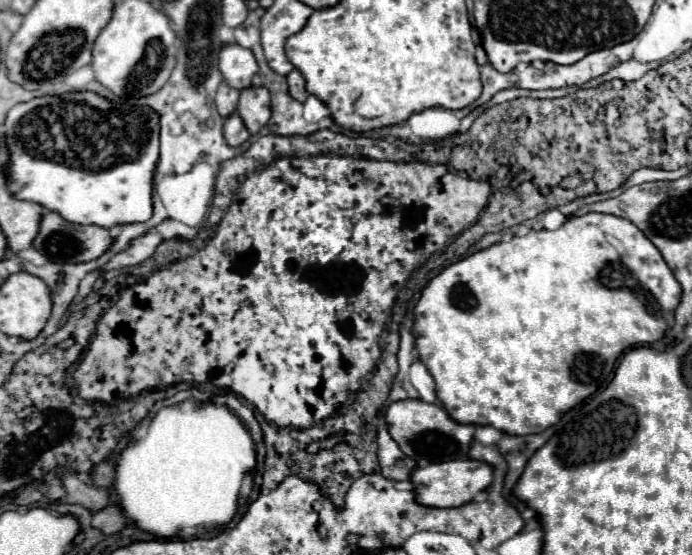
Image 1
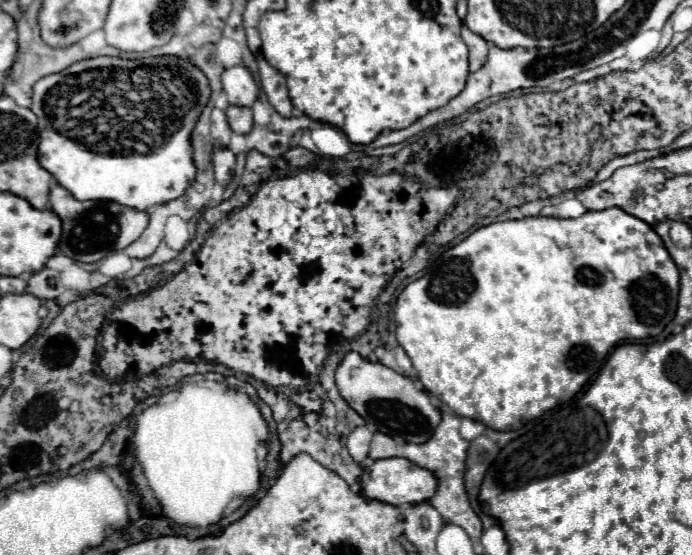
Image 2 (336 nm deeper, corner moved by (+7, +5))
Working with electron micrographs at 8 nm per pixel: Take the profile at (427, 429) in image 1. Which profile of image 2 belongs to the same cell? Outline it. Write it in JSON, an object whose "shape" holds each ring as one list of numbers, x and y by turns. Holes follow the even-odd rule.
{"shape":[[348,352,338,364,336,386,350,408,354,408,370,428,388,436,400,436,406,442,422,444,432,436,436,424,440,422,440,412,432,406,428,394,416,390,410,378,394,372,380,362,370,362,358,352]]}

